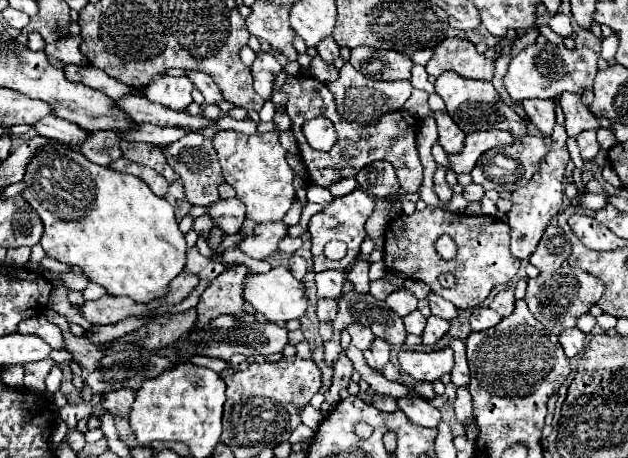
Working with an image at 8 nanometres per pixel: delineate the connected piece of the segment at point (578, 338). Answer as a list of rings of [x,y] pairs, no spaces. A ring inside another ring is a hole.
[[[573,327],[573,329],[567,329],[567,331],[563,331],[561,335],[559,335],[559,343],[561,343],[561,347],[563,347],[563,351],[565,351],[565,355],[571,359],[571,357],[575,357],[575,355],[579,355],[581,351],[583,351],[583,347],[585,347],[585,333],[581,333],[577,327]]]

